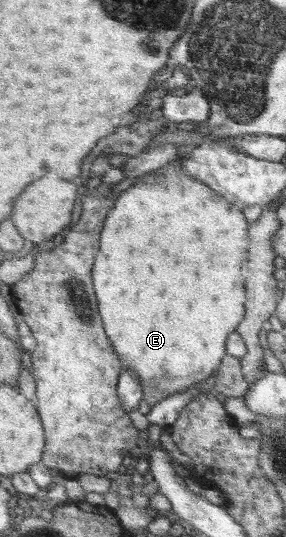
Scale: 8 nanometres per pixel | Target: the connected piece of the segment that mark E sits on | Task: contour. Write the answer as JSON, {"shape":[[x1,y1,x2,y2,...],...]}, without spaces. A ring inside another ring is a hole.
{"shape":[[181,157,169,161,167,165,140,177,135,185,121,193,116,205,108,214,101,231,101,248,95,258,95,268,92,271,92,284,95,286,96,299,100,317,103,319,104,331,111,339,113,351,117,353,123,367,130,368,137,373,139,383,143,387,143,397,146,405,151,409,159,401,167,399,172,394,187,391,205,379,219,367,221,359,225,357,225,341,232,336,235,327,243,320,245,313,245,277,247,277,247,231,249,223,243,210,225,201,213,189,202,185,199,179,185,175,181,169]]}

